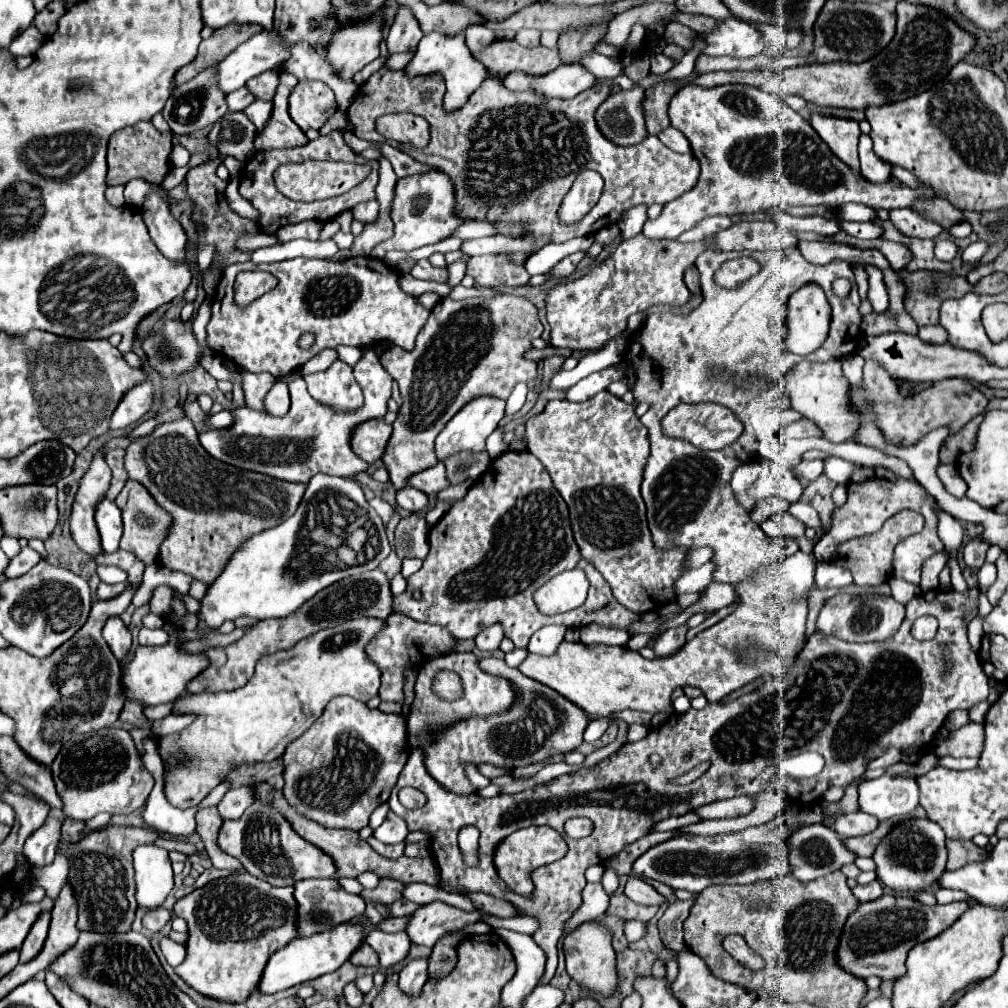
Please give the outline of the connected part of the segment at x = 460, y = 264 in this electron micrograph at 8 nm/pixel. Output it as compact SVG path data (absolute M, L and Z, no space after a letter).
M463 254L457 262L453 262L453 264L449 264L447 268L449 268L449 282L447 284L451 284L451 286L457 286L459 282L461 282L461 278L465 276L465 268L467 268L467 262L469 262L469 254Z

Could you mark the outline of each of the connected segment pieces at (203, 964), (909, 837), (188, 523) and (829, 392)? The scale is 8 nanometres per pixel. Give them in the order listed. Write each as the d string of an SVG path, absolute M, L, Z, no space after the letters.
M235 872L227 878L213 880L205 884L199 890L193 890L185 898L177 900L173 906L175 916L181 916L189 924L189 940L187 940L187 958L183 964L175 968L175 972L199 994L229 1002L229 1004L241 1004L251 994L259 992L259 976L263 976L263 968L267 960L283 948L287 942L291 942L295 936L295 898L293 898L293 886L287 888L275 888L247 872Z
M907 820L893 828L877 846L873 860L877 864L877 878L895 892L925 890L945 872L947 848L945 832L931 820Z
M187 414L175 422L157 426L151 436L133 440L127 448L125 468L129 472L129 478L141 482L155 498L155 502L173 516L173 524L159 548L159 564L169 570L191 574L205 584L211 584L219 576L219 572L223 572L227 560L231 560L231 556L247 538L293 516L305 494L305 484L291 484L251 470L241 470L213 456L207 456L207 452L199 444L199 434Z
M833 360L833 362L827 362L827 364L811 364L811 362L801 362L797 364L789 374L787 374L787 394L791 396L791 404L793 404L793 410L801 412L805 418L813 420L819 430L823 432L823 438L829 440L829 442L847 442L851 440L851 436L857 432L857 428L861 426L861 414L855 410L855 406L851 404L851 398L849 398L849 380L843 376L841 372L841 362L839 360Z

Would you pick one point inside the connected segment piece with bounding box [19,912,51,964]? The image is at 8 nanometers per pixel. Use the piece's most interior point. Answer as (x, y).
(35, 939)

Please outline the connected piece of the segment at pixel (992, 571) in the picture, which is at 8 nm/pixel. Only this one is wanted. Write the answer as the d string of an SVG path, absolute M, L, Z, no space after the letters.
M984 562L978 571L977 577L979 589L983 592L987 592L989 587L993 585L997 579L997 568L995 564Z

